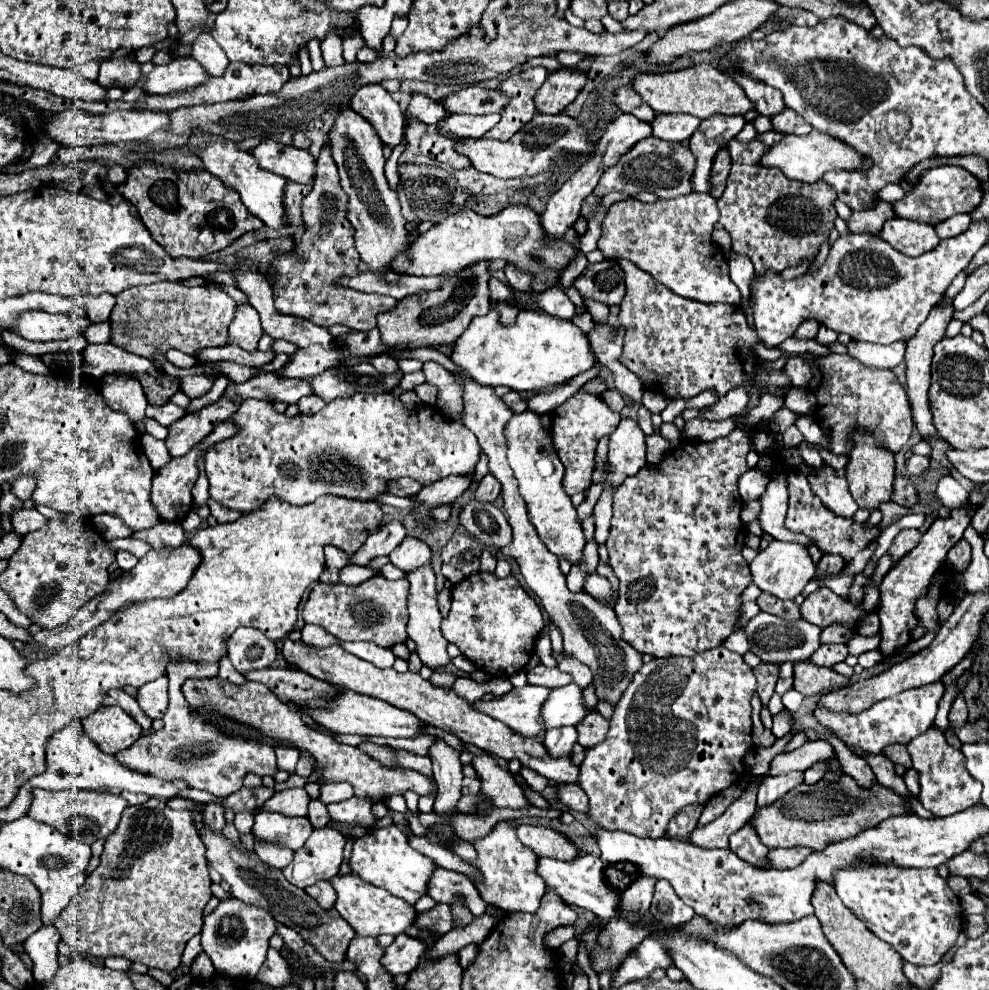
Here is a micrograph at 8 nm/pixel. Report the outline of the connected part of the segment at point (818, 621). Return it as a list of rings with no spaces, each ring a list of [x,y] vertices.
[[[857,574],[849,598],[841,598],[829,588],[819,588],[805,598],[805,602],[801,604],[801,612],[807,622],[819,628],[827,628],[835,622],[857,626],[861,618],[875,610],[877,600],[879,588],[873,586],[871,576],[865,578],[863,574]]]

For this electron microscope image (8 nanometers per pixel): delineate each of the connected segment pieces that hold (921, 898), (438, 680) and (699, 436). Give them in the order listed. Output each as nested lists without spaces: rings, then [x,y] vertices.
[[[875,862],[879,866],[851,866],[835,870],[833,886],[841,902],[859,918],[863,924],[881,940],[893,946],[893,950],[907,962],[915,966],[933,966],[941,962],[941,958],[955,946],[957,936],[963,928],[963,910],[959,898],[947,886],[947,880],[937,874],[937,870],[921,870],[921,868],[899,868],[887,862]]]
[[[437,670],[437,672],[433,672],[433,676],[431,676],[431,684],[441,686],[441,688],[445,688],[445,690],[449,690],[455,680],[457,680],[457,676],[455,676],[455,674],[449,674],[449,672],[445,672],[445,670]]]
[[[693,418],[685,424],[685,436],[695,438],[695,440],[715,440],[721,436],[727,436],[735,428],[733,420],[721,420],[721,422],[711,422],[711,420],[701,420]]]

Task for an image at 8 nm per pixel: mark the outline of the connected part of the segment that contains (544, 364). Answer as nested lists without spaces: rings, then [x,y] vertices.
[[[491,310],[487,316],[477,316],[471,320],[469,328],[457,340],[451,360],[459,368],[467,370],[483,386],[503,384],[517,392],[529,392],[529,390],[541,390],[541,388],[551,388],[551,386],[563,384],[563,382],[575,378],[577,374],[589,370],[595,364],[595,354],[591,352],[589,338],[569,320],[561,320],[561,318],[543,314],[543,312],[523,310],[513,326],[501,326],[495,320],[495,310]]]

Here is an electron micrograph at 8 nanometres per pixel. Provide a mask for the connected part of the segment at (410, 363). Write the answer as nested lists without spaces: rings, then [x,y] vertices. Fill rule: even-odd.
[[[397,358],[397,364],[399,364],[399,370],[403,374],[409,374],[409,372],[417,372],[423,368],[423,362],[419,360],[413,360],[413,358]]]

